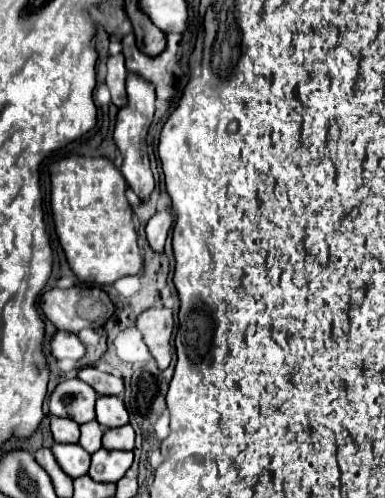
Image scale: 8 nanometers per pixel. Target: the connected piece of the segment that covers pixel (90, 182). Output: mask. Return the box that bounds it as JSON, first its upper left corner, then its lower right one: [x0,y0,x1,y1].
[50,155,144,285]

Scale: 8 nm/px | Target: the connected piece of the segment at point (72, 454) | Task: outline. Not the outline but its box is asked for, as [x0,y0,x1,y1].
[52,443,90,479]

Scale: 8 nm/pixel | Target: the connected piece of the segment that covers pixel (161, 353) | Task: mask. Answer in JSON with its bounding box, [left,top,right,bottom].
[136,307,174,369]

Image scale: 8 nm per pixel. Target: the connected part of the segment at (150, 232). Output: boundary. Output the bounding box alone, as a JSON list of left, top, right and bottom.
[146,209,174,253]

